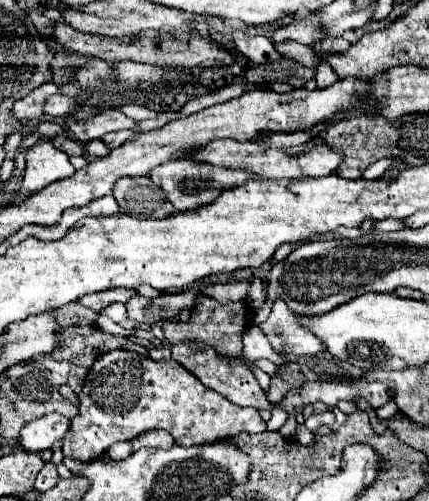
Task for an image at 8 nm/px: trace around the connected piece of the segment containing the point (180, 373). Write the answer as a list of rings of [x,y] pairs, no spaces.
[[[113,350],[105,356],[97,358],[93,366],[89,368],[89,374],[85,378],[85,386],[79,394],[79,414],[69,420],[69,434],[63,438],[63,454],[73,456],[81,462],[91,462],[99,456],[103,456],[111,444],[121,440],[133,440],[139,434],[147,430],[165,430],[169,432],[177,444],[181,446],[195,446],[201,442],[217,442],[231,438],[241,432],[263,432],[265,422],[261,420],[259,412],[253,407],[241,407],[229,402],[225,396],[205,388],[193,374],[189,374],[183,366],[179,366],[173,360],[153,362],[147,356],[135,354],[135,352],[123,352]]]

